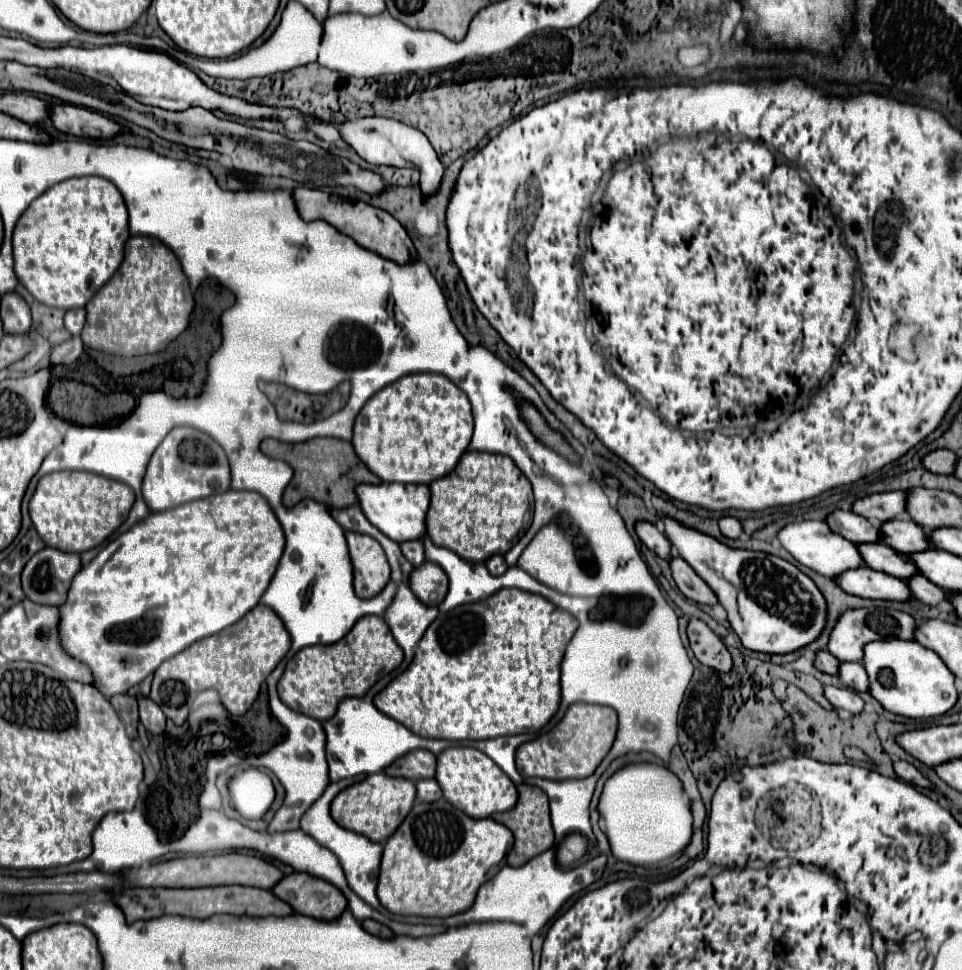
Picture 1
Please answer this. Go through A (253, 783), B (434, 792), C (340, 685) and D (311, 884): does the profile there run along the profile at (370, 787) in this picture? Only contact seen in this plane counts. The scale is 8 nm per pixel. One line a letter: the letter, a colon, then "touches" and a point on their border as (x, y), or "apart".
A: apart
B: touches (416, 790)
C: apart
D: apart

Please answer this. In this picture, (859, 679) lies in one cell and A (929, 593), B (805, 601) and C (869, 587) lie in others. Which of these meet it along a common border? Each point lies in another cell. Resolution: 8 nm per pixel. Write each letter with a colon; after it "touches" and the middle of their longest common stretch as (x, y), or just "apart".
A: apart
B: apart
C: apart

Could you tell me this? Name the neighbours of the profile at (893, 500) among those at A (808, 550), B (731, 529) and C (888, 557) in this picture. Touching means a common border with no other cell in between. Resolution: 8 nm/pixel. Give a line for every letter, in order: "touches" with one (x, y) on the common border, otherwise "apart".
A: apart
B: apart
C: apart

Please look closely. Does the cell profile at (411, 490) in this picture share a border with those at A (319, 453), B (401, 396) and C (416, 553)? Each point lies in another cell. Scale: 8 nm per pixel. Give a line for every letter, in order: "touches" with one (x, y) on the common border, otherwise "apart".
A: touches (364, 483)
B: touches (406, 483)
C: touches (410, 539)

